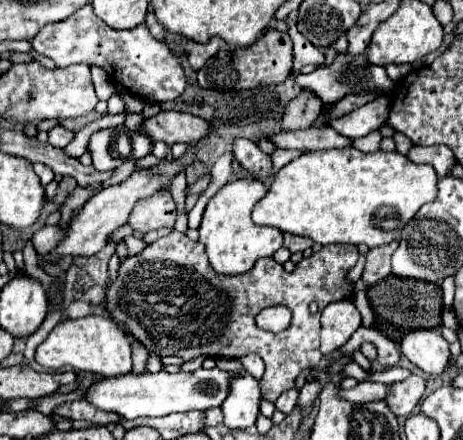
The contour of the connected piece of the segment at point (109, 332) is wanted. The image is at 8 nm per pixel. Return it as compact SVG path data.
M86 316L78 320L62 320L36 350L36 362L52 370L72 368L78 372L98 372L106 378L126 376L132 368L132 350L128 336L106 316Z

